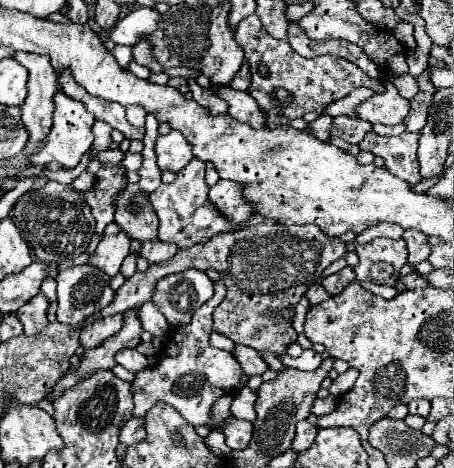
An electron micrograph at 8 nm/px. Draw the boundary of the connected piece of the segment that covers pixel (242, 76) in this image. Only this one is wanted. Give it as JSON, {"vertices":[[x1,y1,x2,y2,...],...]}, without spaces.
{"vertices":[[245,62,241,66,241,70,237,72,237,76,231,80,231,88,235,90,247,90,251,86,251,70,249,70,249,64]]}

